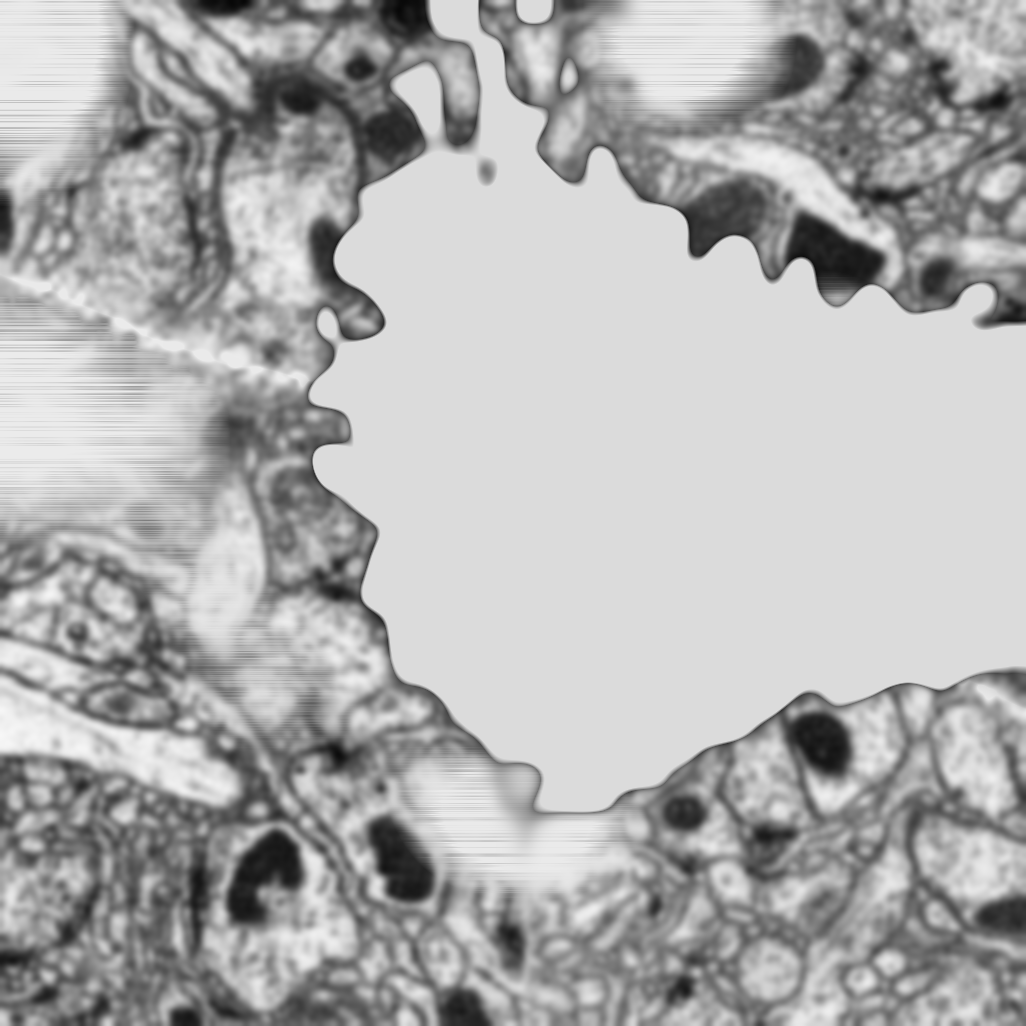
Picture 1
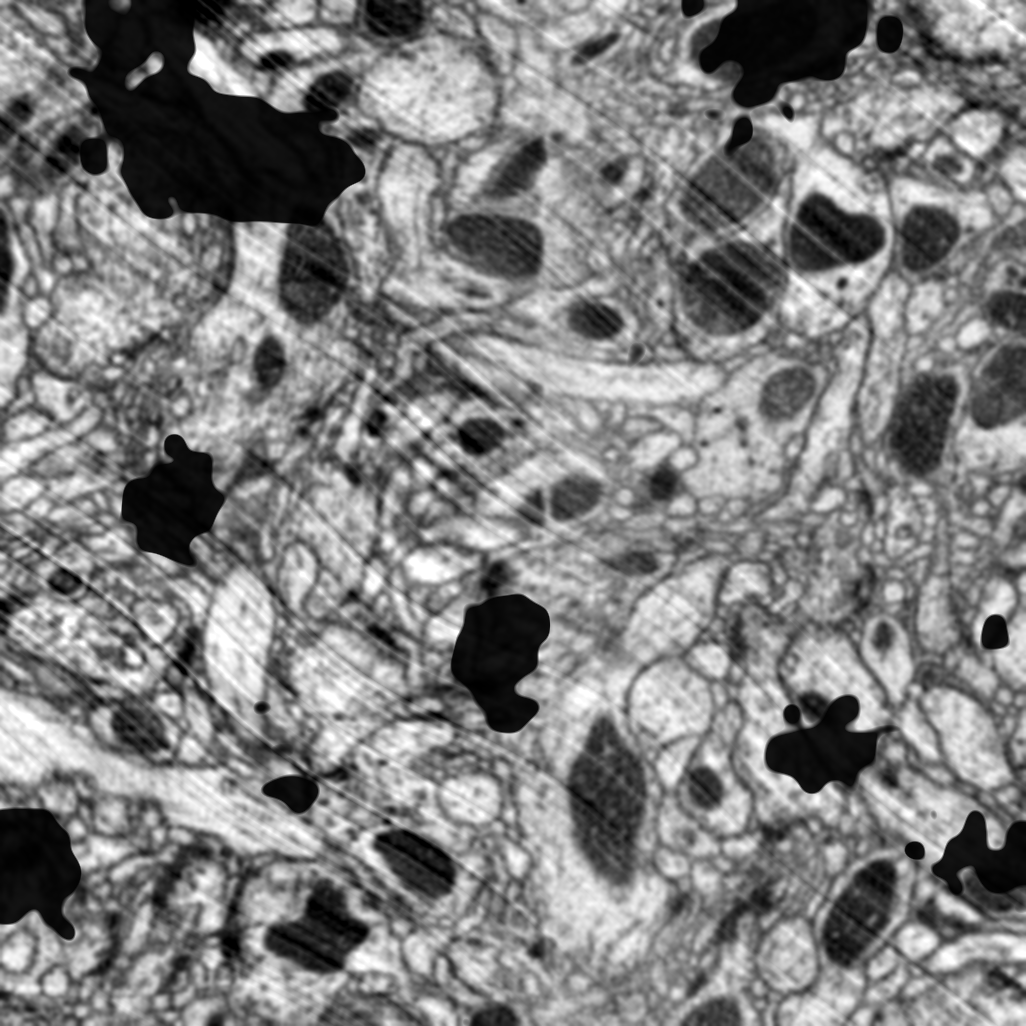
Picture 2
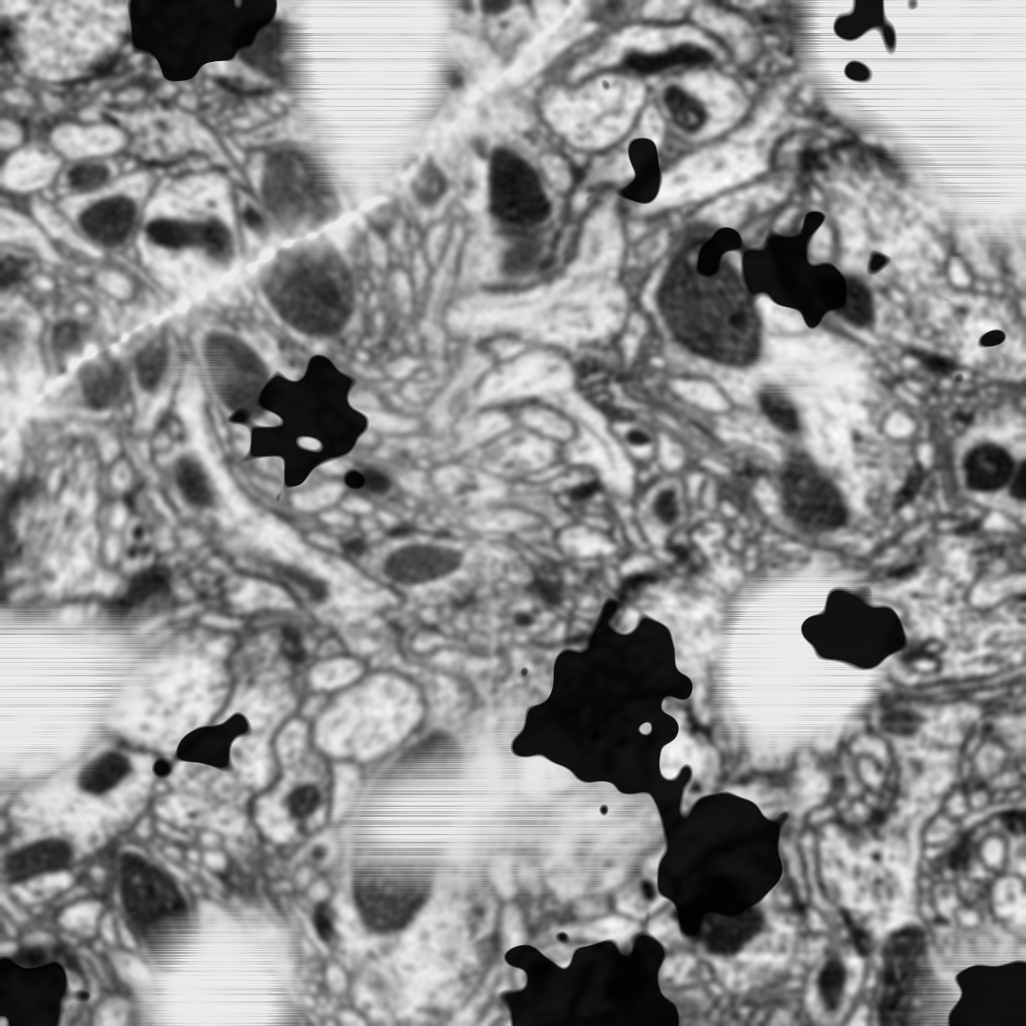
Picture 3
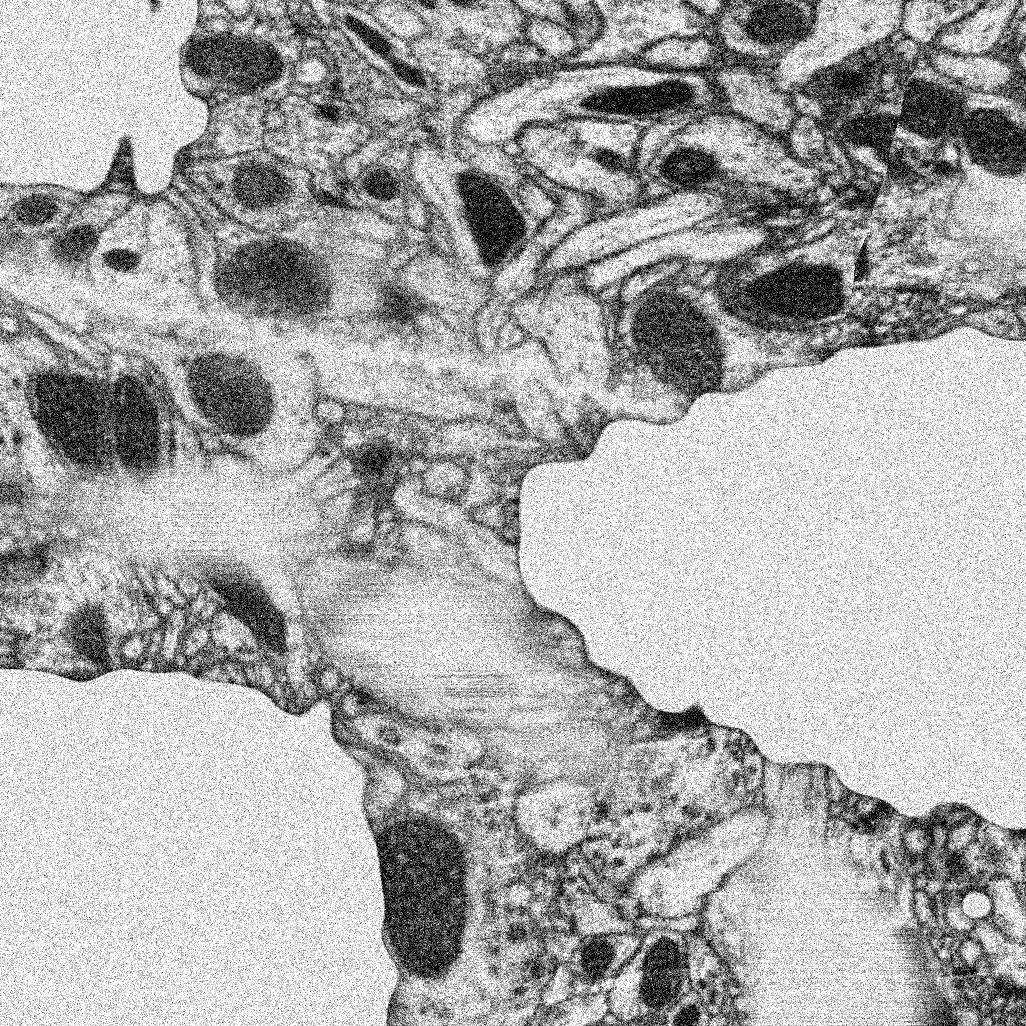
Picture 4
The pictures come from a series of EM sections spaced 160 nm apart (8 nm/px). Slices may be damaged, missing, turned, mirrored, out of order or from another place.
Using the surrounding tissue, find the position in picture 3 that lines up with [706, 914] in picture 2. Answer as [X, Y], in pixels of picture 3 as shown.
[298, 928]

